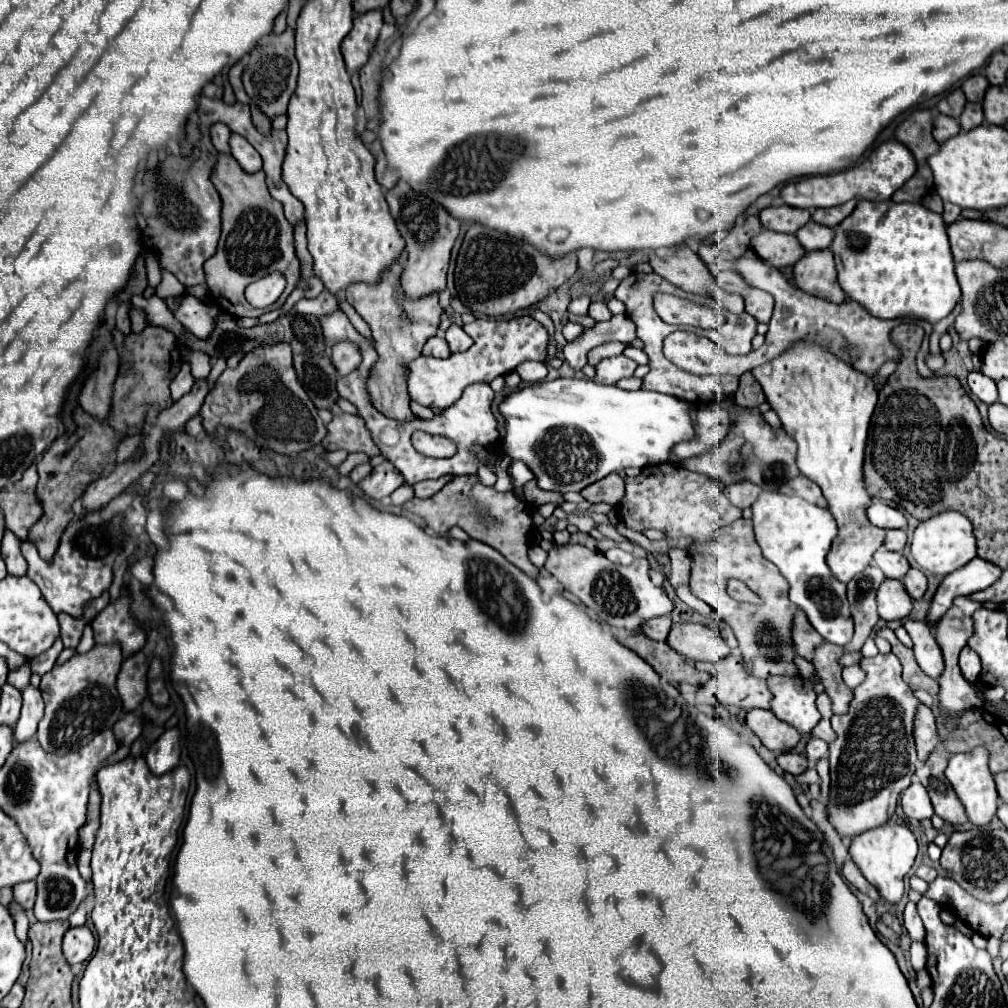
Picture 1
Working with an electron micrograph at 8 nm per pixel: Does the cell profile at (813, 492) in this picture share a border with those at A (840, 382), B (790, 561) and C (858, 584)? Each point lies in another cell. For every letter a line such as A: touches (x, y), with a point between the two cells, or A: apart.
A: touches (818, 486)
B: touches (811, 502)
C: apart

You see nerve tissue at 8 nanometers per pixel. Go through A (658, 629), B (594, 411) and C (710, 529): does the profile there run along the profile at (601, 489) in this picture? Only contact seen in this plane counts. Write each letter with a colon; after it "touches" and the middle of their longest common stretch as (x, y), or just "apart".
A: apart
B: touches (598, 480)
C: touches (624, 493)

